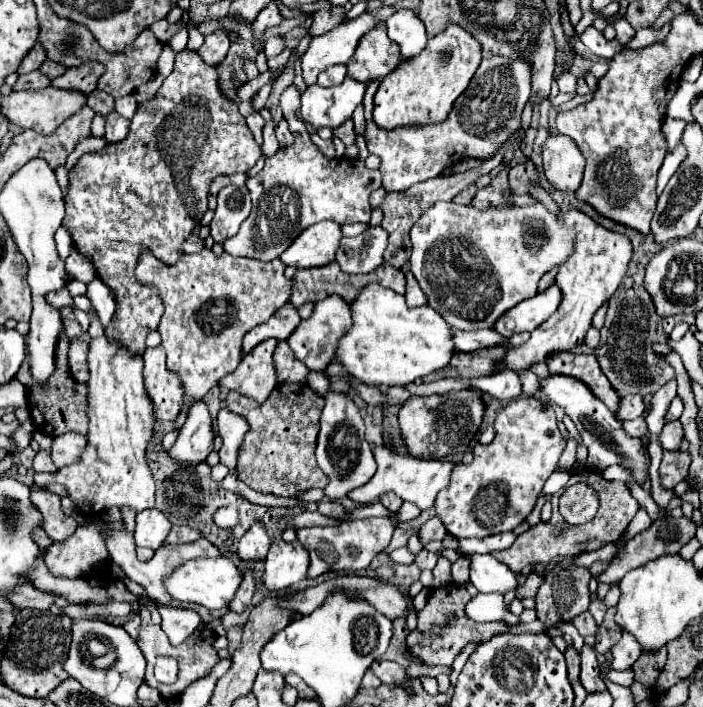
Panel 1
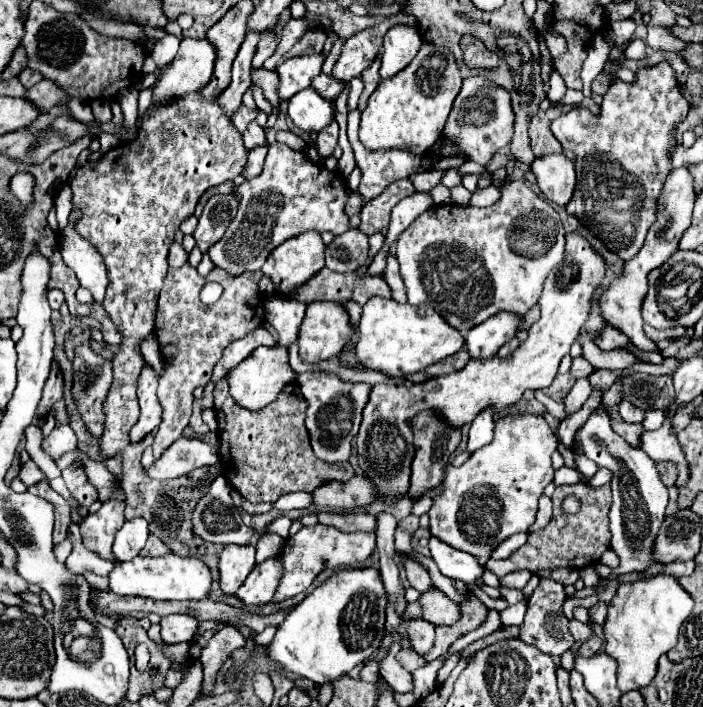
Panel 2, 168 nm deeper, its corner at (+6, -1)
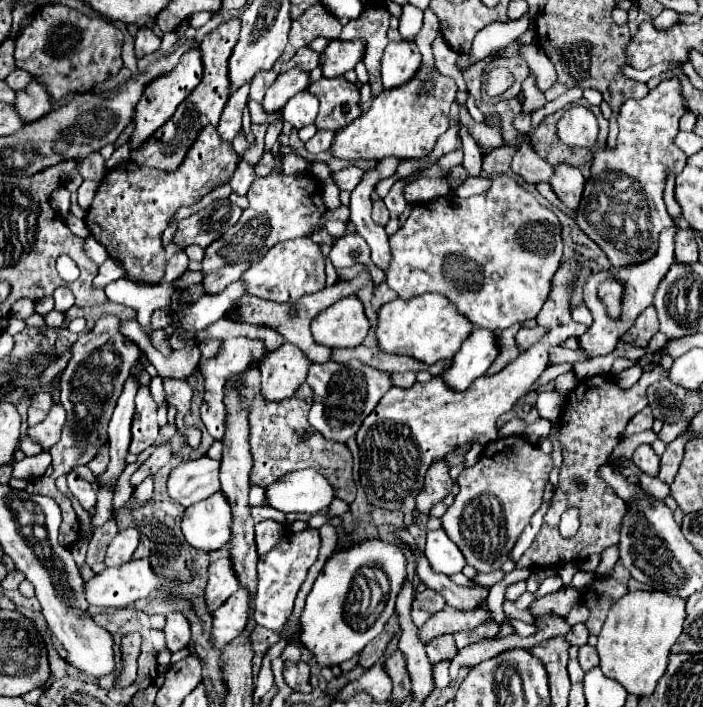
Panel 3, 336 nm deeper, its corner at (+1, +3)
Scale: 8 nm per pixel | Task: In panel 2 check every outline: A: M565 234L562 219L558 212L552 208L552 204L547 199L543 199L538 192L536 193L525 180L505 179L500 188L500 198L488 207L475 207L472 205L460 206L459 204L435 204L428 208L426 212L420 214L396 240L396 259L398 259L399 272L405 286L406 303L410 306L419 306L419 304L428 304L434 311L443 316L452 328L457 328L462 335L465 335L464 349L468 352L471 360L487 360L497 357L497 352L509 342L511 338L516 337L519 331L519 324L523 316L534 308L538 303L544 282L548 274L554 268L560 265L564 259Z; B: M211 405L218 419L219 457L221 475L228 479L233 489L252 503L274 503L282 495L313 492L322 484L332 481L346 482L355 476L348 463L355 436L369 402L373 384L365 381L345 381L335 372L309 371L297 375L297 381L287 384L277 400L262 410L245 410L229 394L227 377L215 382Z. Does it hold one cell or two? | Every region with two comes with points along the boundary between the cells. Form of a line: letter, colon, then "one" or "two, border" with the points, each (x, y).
A: two, border (521, 317), (509, 311), (499, 311), (478, 323), (464, 334)
B: two, border (297, 381), (296, 383), (306, 403), (303, 424), (313, 453), (325, 462), (347, 462)

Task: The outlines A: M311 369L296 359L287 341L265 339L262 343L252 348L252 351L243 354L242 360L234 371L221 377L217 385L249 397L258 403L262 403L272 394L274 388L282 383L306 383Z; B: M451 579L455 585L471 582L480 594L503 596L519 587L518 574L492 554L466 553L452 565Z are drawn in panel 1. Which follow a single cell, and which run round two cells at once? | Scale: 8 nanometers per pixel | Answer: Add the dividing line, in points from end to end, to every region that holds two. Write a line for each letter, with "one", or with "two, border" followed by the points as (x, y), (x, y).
A: two, border (277, 340), (272, 353), (272, 359), (275, 375), (279, 383)
B: two, border (466, 554), (470, 561), (469, 581)

